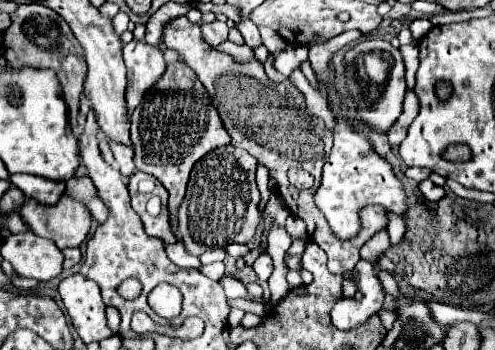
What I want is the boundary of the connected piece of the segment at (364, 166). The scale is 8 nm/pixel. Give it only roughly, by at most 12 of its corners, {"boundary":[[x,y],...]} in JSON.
{"boundary":[[335,118],[315,204],[335,238],[361,232],[359,212],[405,214],[393,166]]}

